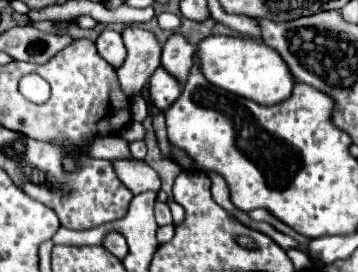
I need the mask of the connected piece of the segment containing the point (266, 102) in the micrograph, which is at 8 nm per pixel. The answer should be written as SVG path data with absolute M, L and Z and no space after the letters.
M210 36L198 44L196 58L202 64L204 76L222 90L236 92L242 98L248 98L262 106L272 106L288 100L296 84L288 64L282 60L276 50L268 48L262 40L242 38L242 36Z

